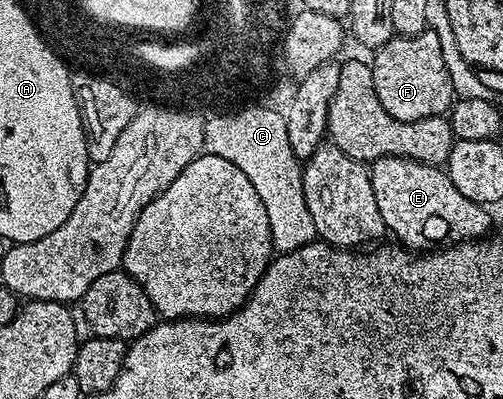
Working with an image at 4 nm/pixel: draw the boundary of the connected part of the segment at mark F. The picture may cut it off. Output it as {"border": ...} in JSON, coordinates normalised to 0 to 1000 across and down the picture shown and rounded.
{"border":[[[855,78],[823,93],[785,88],[740,143],[746,238],[753,238],[753,258],[761,258],[769,288],[785,288],[785,298],[803,303],[831,303],[875,293],[901,271],[905,241],[869,88]]]}

